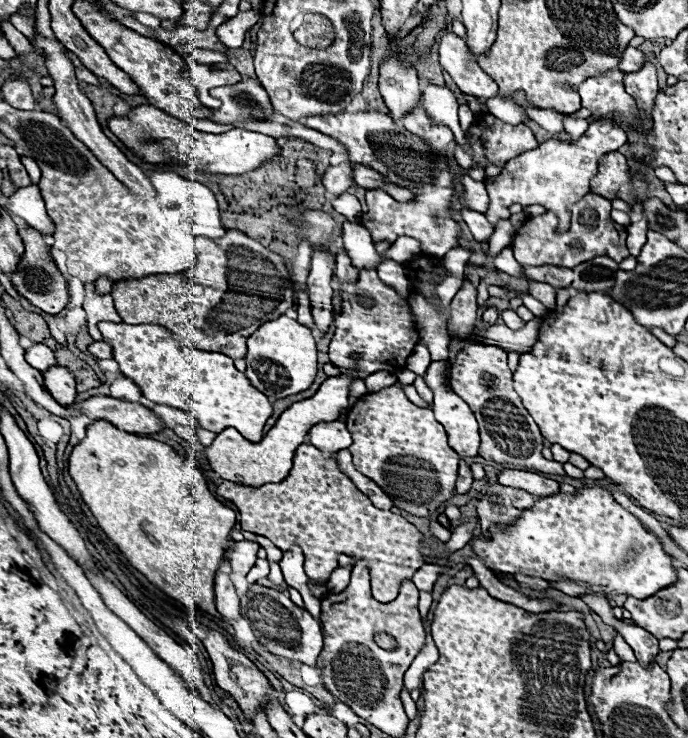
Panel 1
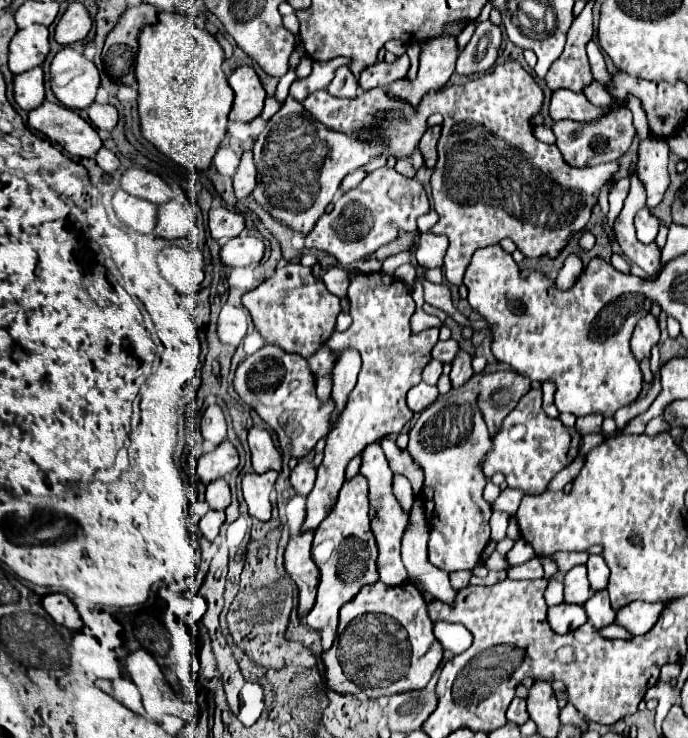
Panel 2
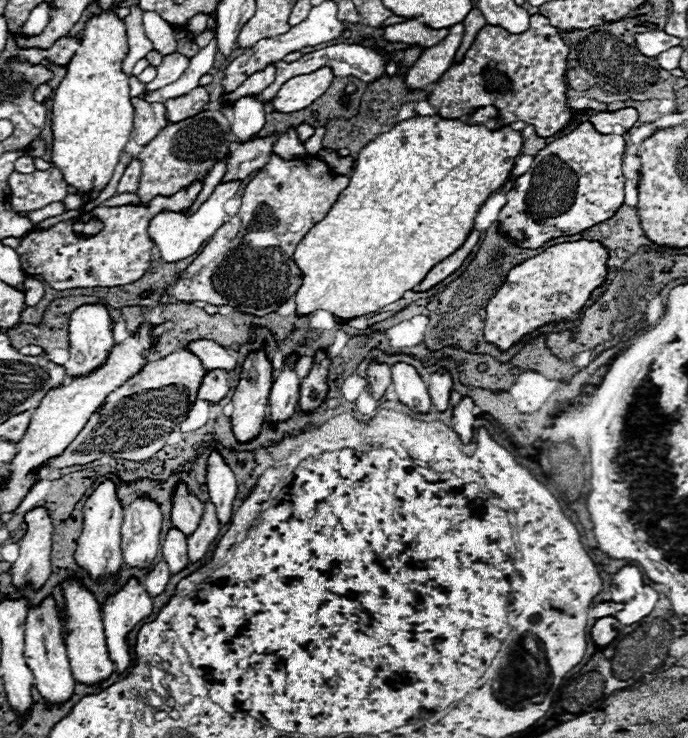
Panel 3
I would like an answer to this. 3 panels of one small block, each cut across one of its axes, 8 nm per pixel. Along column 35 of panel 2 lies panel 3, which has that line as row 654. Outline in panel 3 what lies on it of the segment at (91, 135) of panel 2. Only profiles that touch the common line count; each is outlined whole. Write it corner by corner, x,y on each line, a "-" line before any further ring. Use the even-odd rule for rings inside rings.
134,576
128,578
114,594
108,594
102,604
102,618
104,618
104,632
106,632
106,646
110,660
116,664
118,672
126,672
130,666
130,648
128,648
128,634
152,612
152,598
146,592
144,584
140,584

